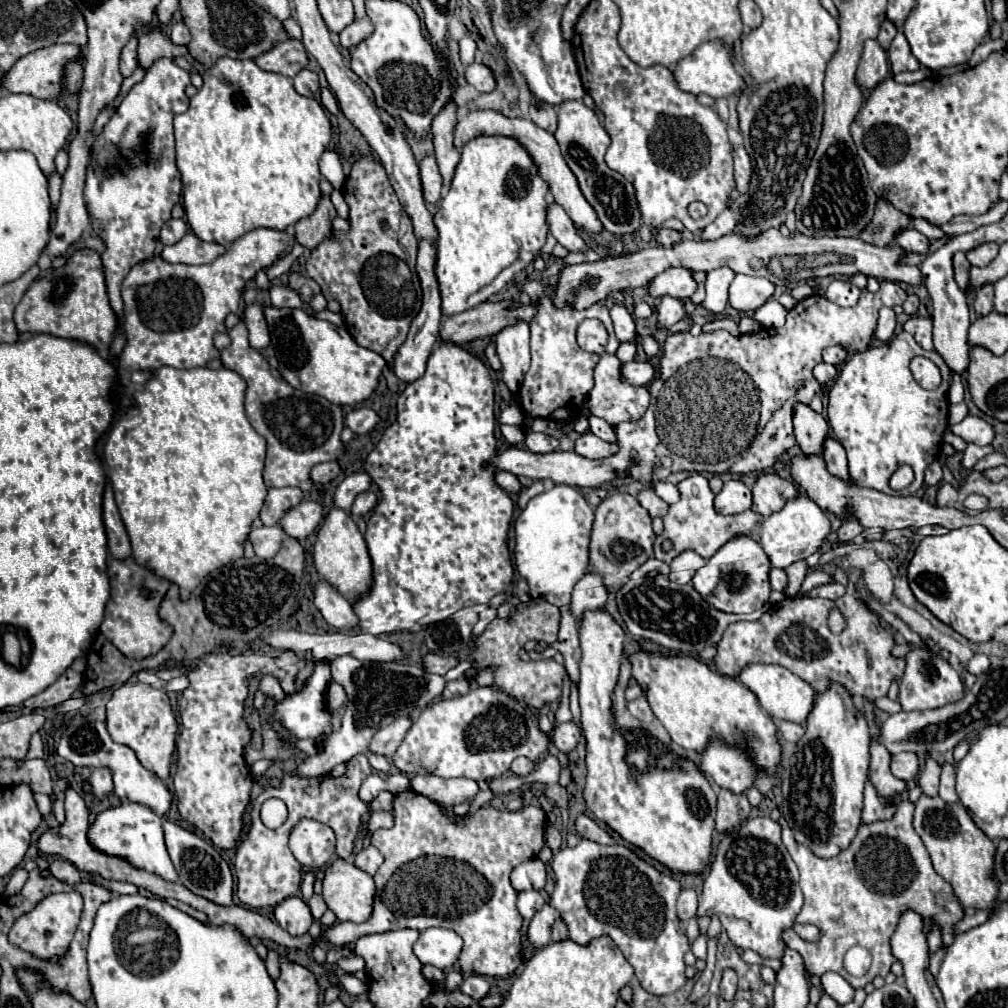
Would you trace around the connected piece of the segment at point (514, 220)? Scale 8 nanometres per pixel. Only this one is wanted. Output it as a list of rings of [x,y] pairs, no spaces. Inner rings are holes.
[[[477,136],[477,138],[469,140],[463,146],[463,150],[461,150],[461,162],[457,164],[457,170],[455,170],[455,176],[453,176],[453,182],[451,182],[451,188],[449,188],[447,196],[441,200],[441,204],[439,204],[439,212],[435,214],[435,226],[439,230],[439,240],[437,240],[437,268],[435,268],[435,274],[437,274],[437,280],[439,280],[439,290],[441,290],[441,300],[443,300],[441,302],[441,310],[443,310],[445,316],[453,316],[453,314],[459,314],[459,312],[469,310],[471,306],[467,304],[467,300],[473,294],[477,294],[481,288],[489,286],[499,272],[503,272],[505,268],[509,268],[517,260],[523,266],[527,266],[529,262],[535,260],[535,256],[541,252],[541,248],[545,244],[545,236],[549,232],[549,222],[547,222],[547,206],[549,206],[547,204],[547,194],[549,194],[549,186],[541,178],[537,164],[533,162],[533,158],[527,152],[527,148],[523,144],[519,144],[515,138],[509,138],[509,136]]]

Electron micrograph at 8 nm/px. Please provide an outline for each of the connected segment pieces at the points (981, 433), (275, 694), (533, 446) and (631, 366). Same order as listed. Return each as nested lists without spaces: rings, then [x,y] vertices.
[[[967,414],[967,418],[955,426],[951,426],[951,432],[955,436],[961,436],[965,442],[977,444],[977,446],[987,446],[995,438],[995,430],[989,422]]]
[[[263,676],[261,678],[261,692],[267,696],[267,698],[271,698],[275,704],[277,702],[281,702],[283,698],[285,698],[285,692],[281,690],[281,686],[279,686],[279,682],[275,680],[275,678],[271,678],[271,676]]]
[[[527,432],[527,438],[525,438],[525,446],[531,452],[541,452],[541,454],[557,450],[559,442],[561,442],[559,438],[553,438],[549,434],[539,434],[539,432]]]
[[[625,362],[621,364],[621,382],[635,384],[635,386],[647,386],[653,380],[653,368],[649,362]]]

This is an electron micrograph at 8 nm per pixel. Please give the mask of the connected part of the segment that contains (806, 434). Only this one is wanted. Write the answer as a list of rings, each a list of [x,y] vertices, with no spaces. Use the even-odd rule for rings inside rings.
[[[797,404],[793,408],[793,432],[797,446],[805,456],[823,454],[823,444],[829,438],[829,424],[821,414],[813,412],[805,404]]]

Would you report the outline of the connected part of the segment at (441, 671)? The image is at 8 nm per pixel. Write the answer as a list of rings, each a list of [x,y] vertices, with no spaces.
[[[427,654],[425,656],[425,668],[431,672],[431,674],[439,674],[439,676],[445,676],[453,666],[457,666],[459,662],[451,656],[437,656],[437,654]]]

